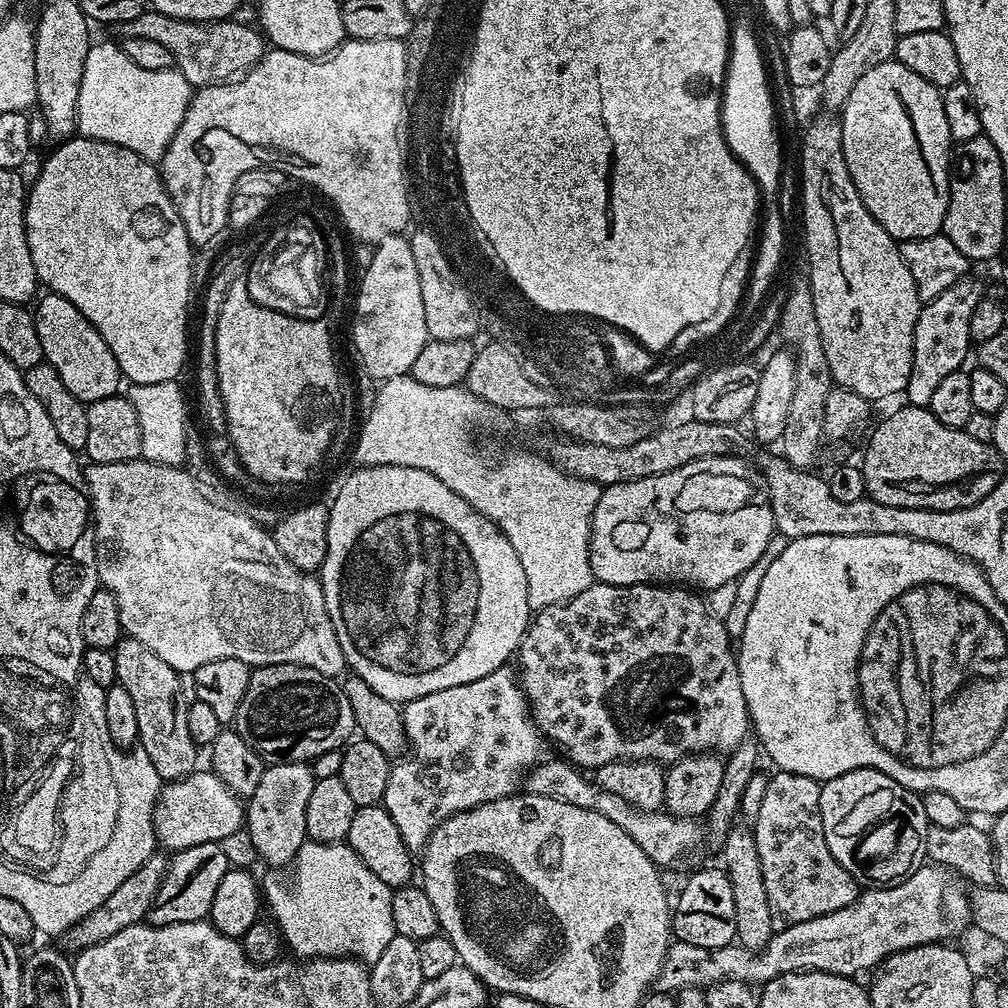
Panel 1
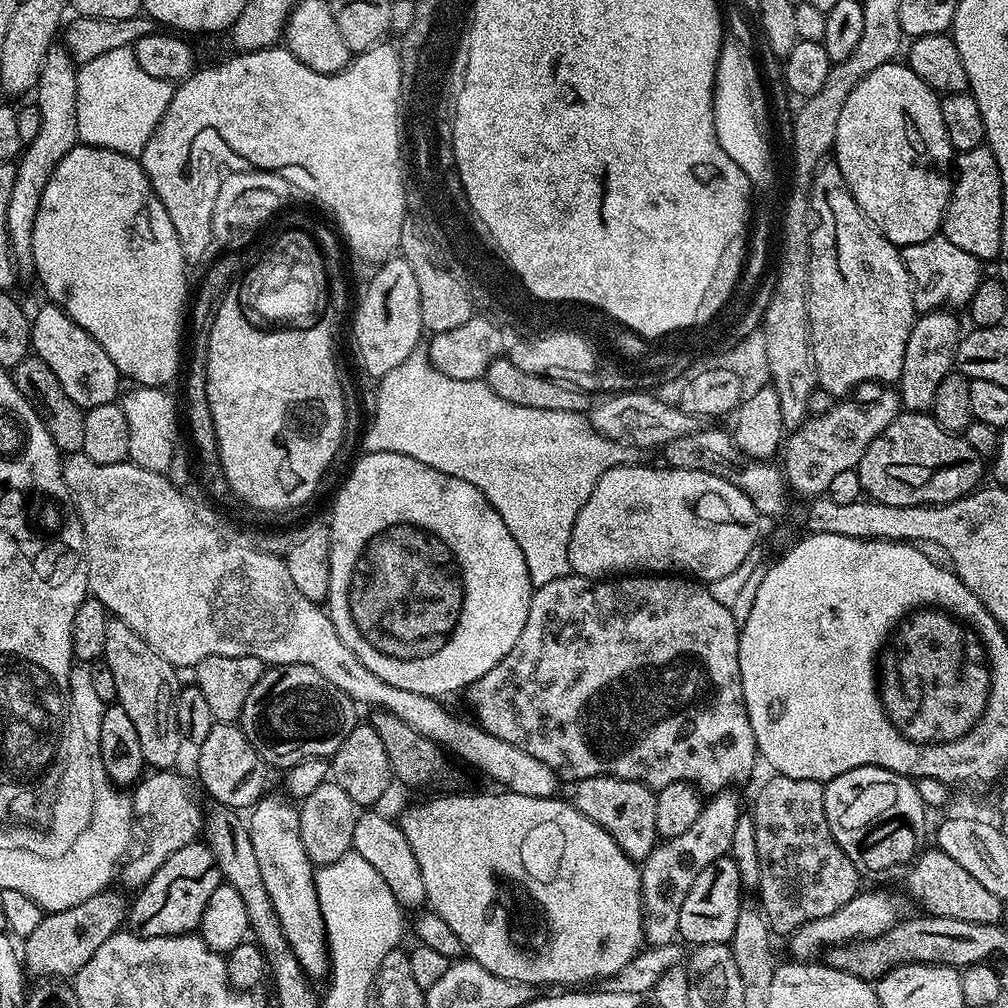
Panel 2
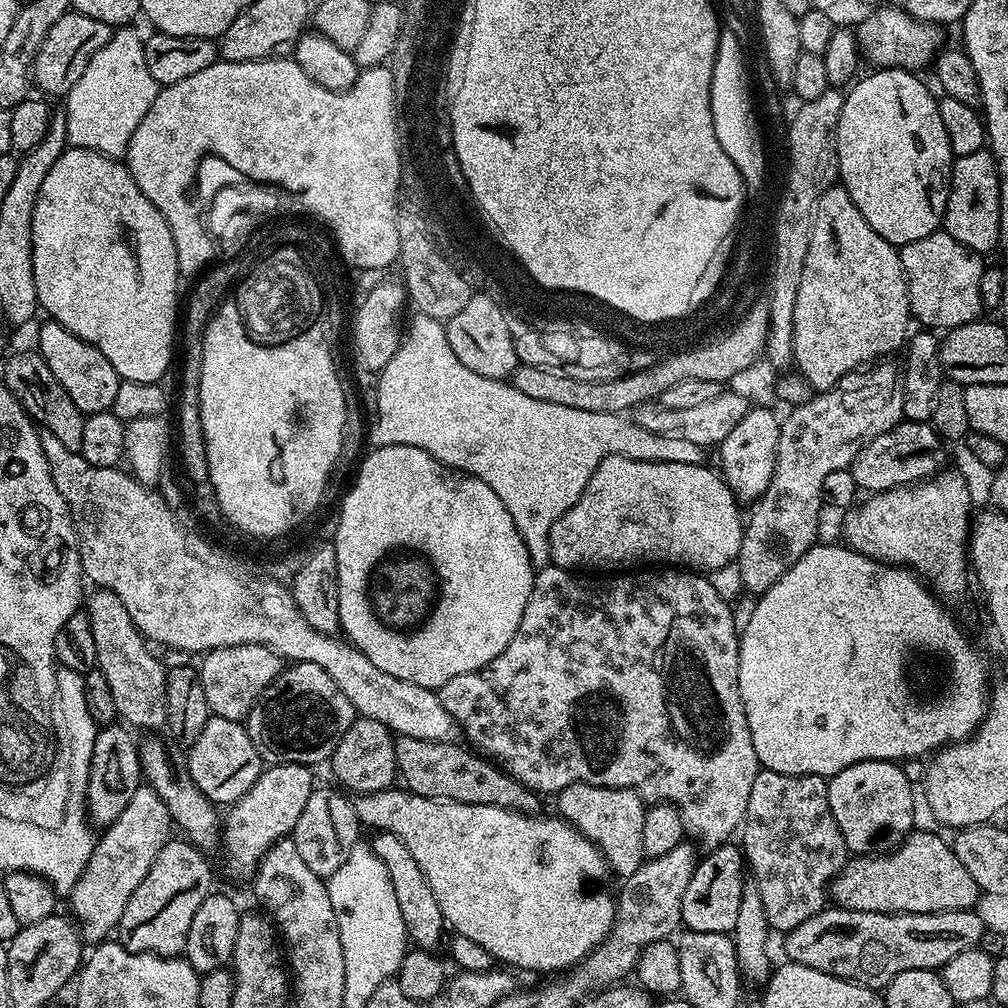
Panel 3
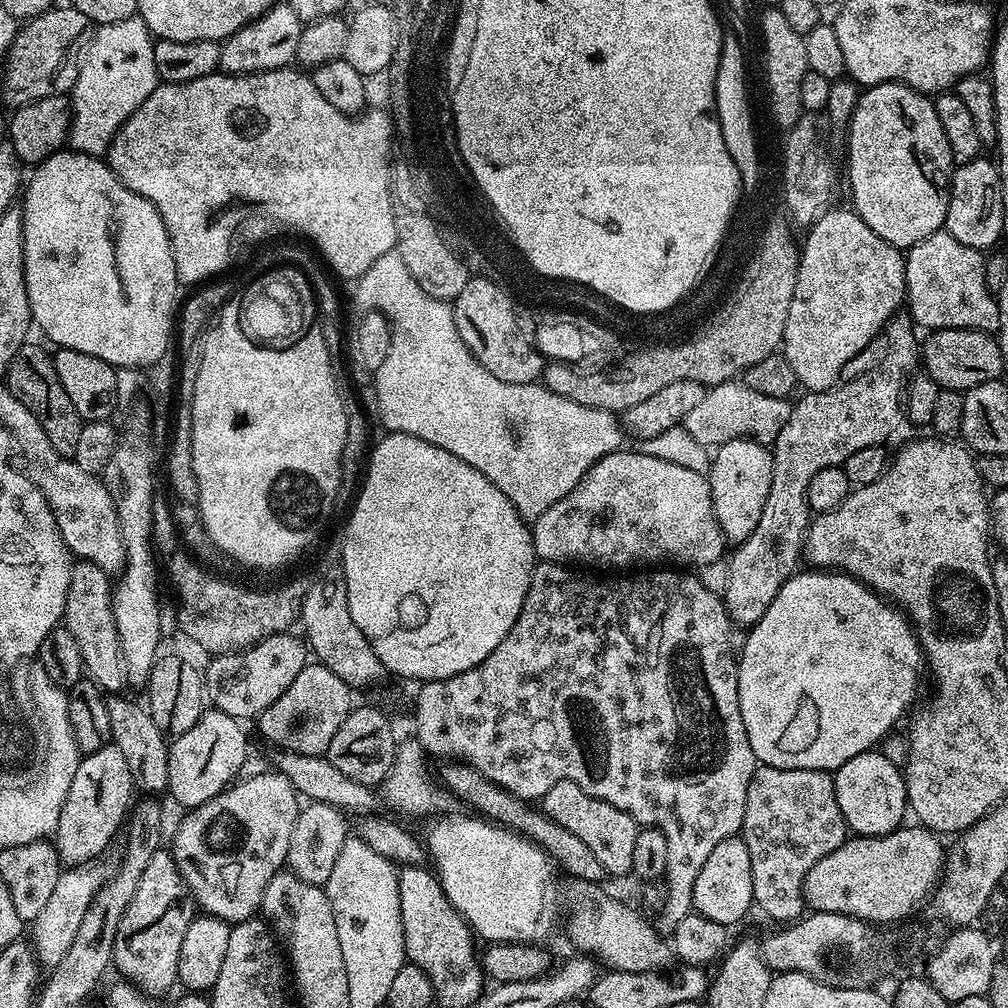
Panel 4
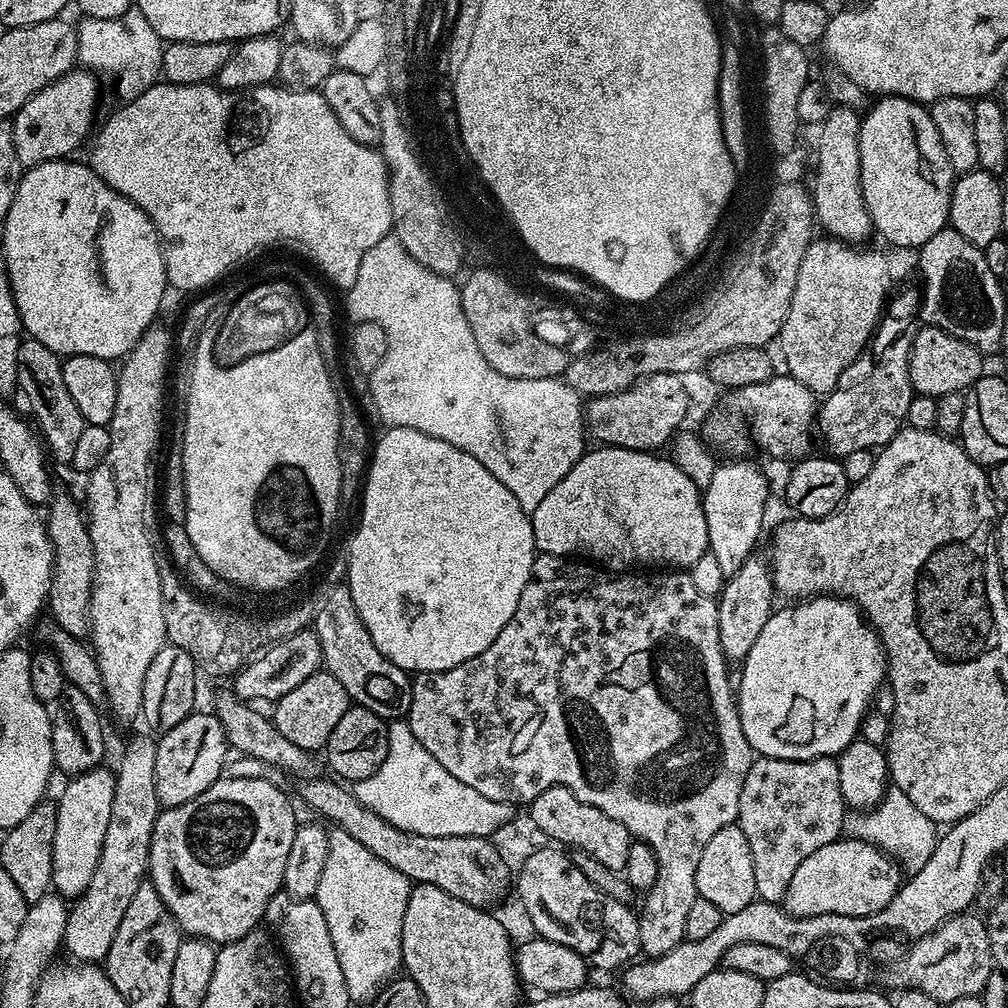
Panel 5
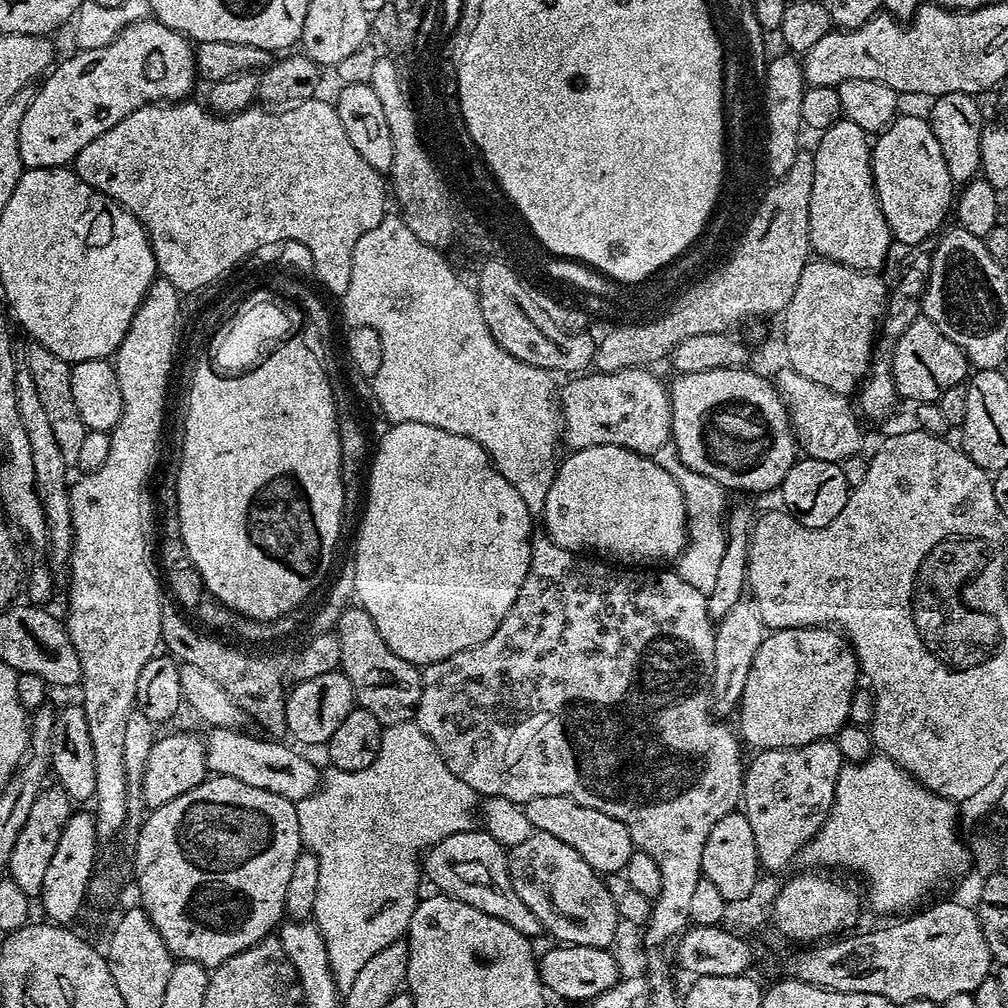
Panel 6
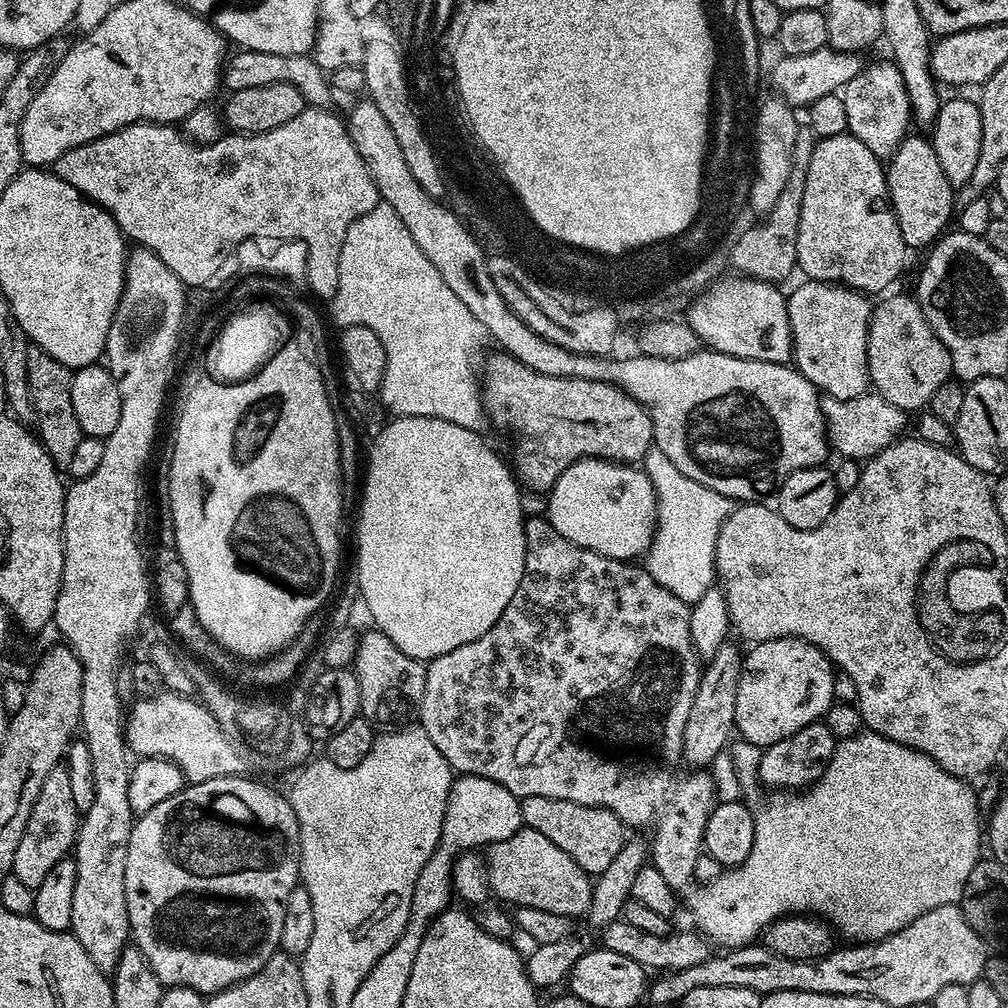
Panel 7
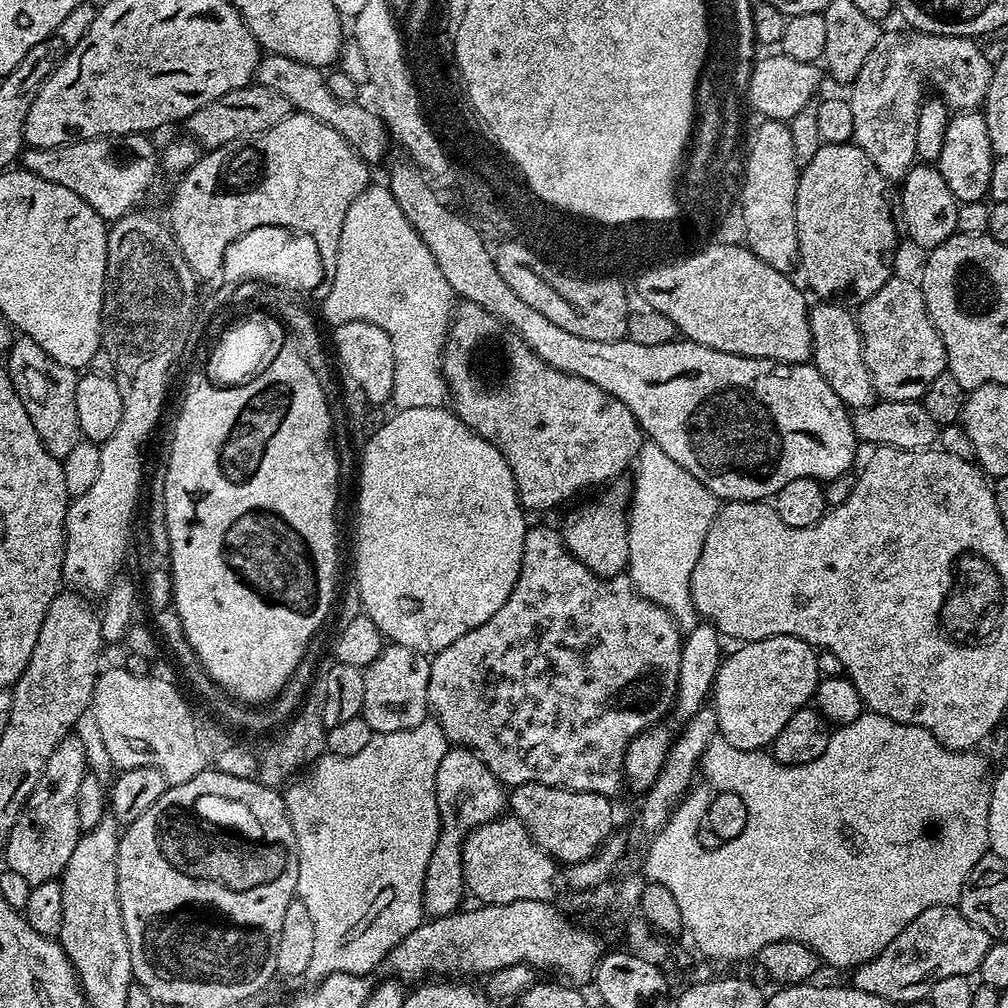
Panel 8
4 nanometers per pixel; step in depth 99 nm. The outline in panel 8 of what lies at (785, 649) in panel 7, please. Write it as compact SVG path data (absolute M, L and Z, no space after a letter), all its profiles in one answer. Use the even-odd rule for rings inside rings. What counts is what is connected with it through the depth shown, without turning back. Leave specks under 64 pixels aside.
M771 636L770 638L762 638L761 640L749 640L733 648L736 649L733 652L729 651L720 662L720 669L718 670L716 681L710 693L710 707L716 712L716 731L723 740L730 742L730 746L738 746L738 750L758 752L772 745L774 738L778 738L778 734L782 734L782 726L786 726L786 722L790 722L790 718L794 718L796 711L799 708L805 707L815 697L816 686L822 679L818 670L818 662L816 661L818 652L811 644L807 644L805 640L799 640L793 636Z

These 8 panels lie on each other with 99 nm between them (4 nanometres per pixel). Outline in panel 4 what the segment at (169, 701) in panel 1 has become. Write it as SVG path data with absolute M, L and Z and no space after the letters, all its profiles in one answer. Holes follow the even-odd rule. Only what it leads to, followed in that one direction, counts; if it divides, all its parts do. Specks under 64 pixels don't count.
M77 559L72 565L70 590L66 594L62 624L70 630L70 634L74 634L74 640L82 650L82 662L87 679L93 680L105 693L120 694L125 691L124 688L128 684L128 673L120 649L118 626L114 622L113 591L114 584L109 573L103 572L88 560Z

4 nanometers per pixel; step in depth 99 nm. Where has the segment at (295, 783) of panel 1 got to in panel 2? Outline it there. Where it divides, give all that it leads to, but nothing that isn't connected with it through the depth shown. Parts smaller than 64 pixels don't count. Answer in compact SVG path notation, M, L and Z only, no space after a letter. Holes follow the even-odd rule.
M287 795L284 796L261 796L251 809L248 831L252 833L262 883L270 894L270 902L274 902L278 922L282 922L282 934L286 934L286 942L290 942L290 950L294 950L298 966L302 966L309 978L327 977L330 972L328 935L316 893L316 873L302 846L300 809Z

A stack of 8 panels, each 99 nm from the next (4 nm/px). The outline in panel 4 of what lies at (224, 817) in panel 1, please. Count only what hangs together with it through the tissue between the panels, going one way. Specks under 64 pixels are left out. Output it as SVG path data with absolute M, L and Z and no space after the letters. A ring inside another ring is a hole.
M93 862L68 866L61 871L45 909L30 924L30 940L34 945L36 959L41 965L51 966L62 962L62 954L70 950L70 942L74 942L75 936L78 935L82 918L86 918L86 910L90 910L90 902L98 894L98 890L104 887L110 875L109 869L104 869L102 865L103 863Z

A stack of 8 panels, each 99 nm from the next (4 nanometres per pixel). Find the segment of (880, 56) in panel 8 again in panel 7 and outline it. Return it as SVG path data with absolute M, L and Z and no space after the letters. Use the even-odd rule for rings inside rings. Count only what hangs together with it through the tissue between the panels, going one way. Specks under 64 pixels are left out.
M895 63L888 64L872 64L861 67L858 74L854 74L854 78L850 78L850 82L845 84L842 89L842 95L846 102L846 122L848 123L848 131L858 138L858 142L868 147L875 156L881 158L891 157L896 147L904 141L905 136L909 135L910 128L908 124L913 123L912 104L908 101L906 94L906 86L899 68Z

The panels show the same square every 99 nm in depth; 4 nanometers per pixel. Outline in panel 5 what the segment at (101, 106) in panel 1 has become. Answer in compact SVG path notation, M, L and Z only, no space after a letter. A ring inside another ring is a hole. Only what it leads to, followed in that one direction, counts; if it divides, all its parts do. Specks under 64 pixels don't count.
M134 6L118 18L84 16L81 21L76 24L78 34L76 59L87 71L97 77L105 81L112 80L117 94L121 96L119 98L121 101L133 100L161 79L160 67L164 44L154 30L154 26L146 22L146 14L142 14L140 8Z

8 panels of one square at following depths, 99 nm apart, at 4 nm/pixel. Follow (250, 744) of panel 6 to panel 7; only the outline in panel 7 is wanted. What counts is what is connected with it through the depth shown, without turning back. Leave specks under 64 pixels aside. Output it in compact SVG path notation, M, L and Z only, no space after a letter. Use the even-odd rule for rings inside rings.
M161 690L155 696L137 699L127 709L124 739L137 757L161 756L173 760L182 770L188 784L210 782L219 776L247 773L248 756L220 727L216 715L209 712L199 699L179 696L177 692Z

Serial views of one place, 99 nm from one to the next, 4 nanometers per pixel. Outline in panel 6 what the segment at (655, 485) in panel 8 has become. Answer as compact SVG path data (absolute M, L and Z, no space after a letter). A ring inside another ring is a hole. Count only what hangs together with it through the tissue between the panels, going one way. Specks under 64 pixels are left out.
M665 446L657 450L655 462L674 478L678 490L684 499L684 515L688 525L688 542L684 545L678 561L678 571L681 578L690 582L694 590L707 594L714 590L714 582L718 575L718 565L722 562L724 553L724 537L726 523L726 509L729 507L729 493L714 478L706 478L706 474L698 474L698 470L690 470L680 461L675 447ZM728 504L728 505L727 505ZM725 507L725 508L724 508Z

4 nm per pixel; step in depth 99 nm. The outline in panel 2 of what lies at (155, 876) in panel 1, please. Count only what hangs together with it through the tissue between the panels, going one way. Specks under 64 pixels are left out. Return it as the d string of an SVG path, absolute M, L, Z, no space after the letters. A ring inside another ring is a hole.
M105 890L94 894L94 898L86 898L86 902L82 902L78 906L70 906L70 910L47 913L42 918L42 922L38 922L34 934L30 934L23 941L23 967L29 973L32 971L36 978L75 977L76 973L82 970L82 966L86 966L86 962L90 962L90 958L94 958L94 953L98 951L98 946L102 946L102 942L106 942L106 938L110 938L114 933L121 931L122 925L125 923L130 907L129 897L124 897L123 894L125 895L125 893L123 891L120 891L121 893L112 891Z

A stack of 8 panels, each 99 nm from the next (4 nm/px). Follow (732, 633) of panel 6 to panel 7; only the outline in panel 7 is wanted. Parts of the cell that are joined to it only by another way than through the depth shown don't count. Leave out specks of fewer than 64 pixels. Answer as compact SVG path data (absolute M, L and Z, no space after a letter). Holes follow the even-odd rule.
M732 642L723 644L701 671L698 690L695 691L686 728L683 730L682 758L691 767L707 767L706 764L710 763L731 741L735 729L734 701L737 697L738 678L741 676L744 657L734 644Z

